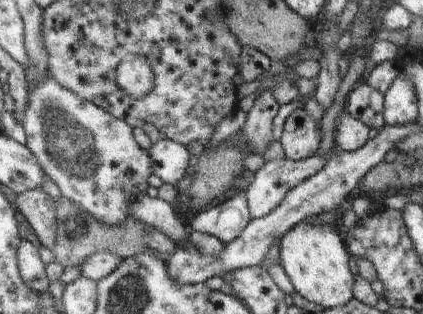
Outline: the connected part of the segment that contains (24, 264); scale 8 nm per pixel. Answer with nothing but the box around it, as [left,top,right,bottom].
[17,239,50,293]

